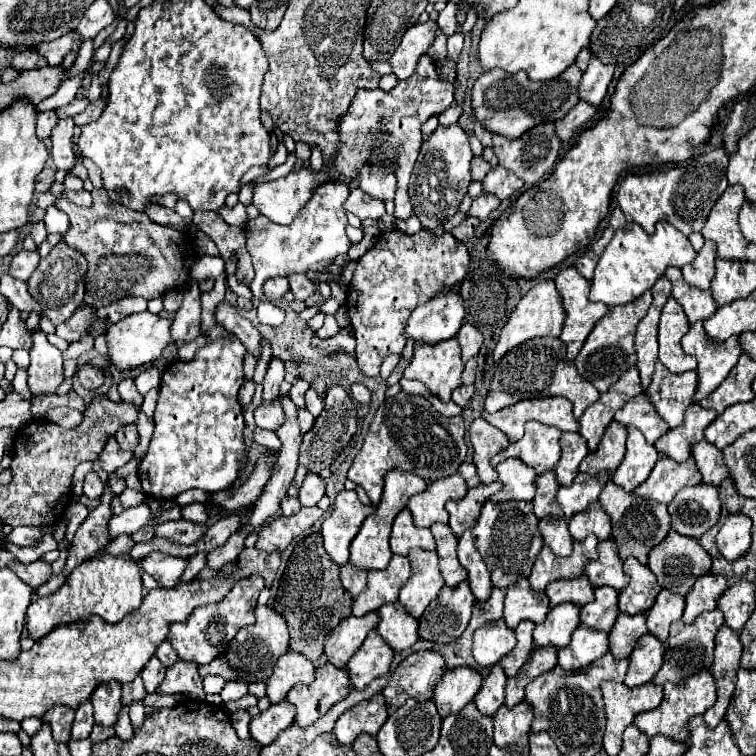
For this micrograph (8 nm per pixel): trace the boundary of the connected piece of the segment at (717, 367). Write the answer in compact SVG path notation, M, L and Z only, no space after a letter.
M697 321L681 339L683 351L697 359L697 391L693 395L693 401L705 399L713 389L729 375L729 371L735 367L741 347L739 339L731 337L729 341L713 341L707 337L703 329L703 321Z

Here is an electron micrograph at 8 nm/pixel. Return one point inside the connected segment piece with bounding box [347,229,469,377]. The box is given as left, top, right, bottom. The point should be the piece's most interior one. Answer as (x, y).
(402, 271)

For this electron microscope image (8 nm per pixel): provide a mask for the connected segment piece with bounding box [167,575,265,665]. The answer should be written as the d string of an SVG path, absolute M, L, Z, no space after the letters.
M249 575L245 579L237 579L237 583L231 587L229 595L225 595L225 599L221 603L213 603L213 605L209 603L209 605L197 607L187 617L187 621L173 623L173 627L169 627L167 641L175 647L179 659L195 661L197 665L213 661L227 647L227 643L235 637L235 633L241 627L255 623L253 609L257 605L257 597L263 587L265 587L265 583L263 583L261 575Z

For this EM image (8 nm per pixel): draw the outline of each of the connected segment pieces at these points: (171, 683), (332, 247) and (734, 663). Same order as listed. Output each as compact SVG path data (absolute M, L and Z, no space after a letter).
M177 661L173 667L167 669L163 683L157 687L157 693L169 693L169 695L189 693L191 699L197 699L197 701L205 699L203 679L197 673L197 665Z
M323 183L317 187L309 203L299 211L299 215L289 225L277 225L267 217L259 215L245 223L247 235L247 251L253 257L255 279L251 281L249 289L253 297L263 297L263 283L277 275L291 275L291 273L305 273L309 269L325 273L327 267L339 257L347 255L351 243L345 235L347 215L343 209L343 201L349 195L349 187L345 183Z
M723 625L715 637L715 661L711 665L711 675L717 685L717 701L703 713L707 727L717 727L723 721L725 709L735 691L735 681L737 681L735 673L739 669L741 649L743 647L739 641L739 633Z

